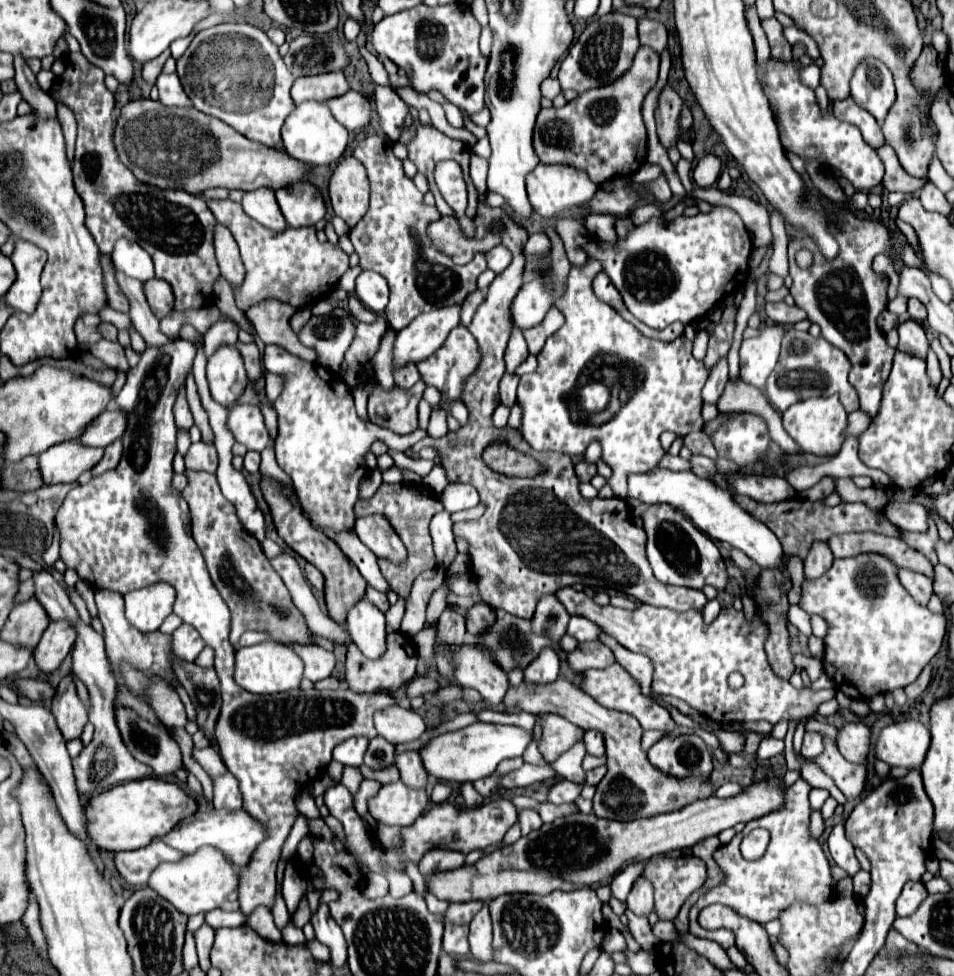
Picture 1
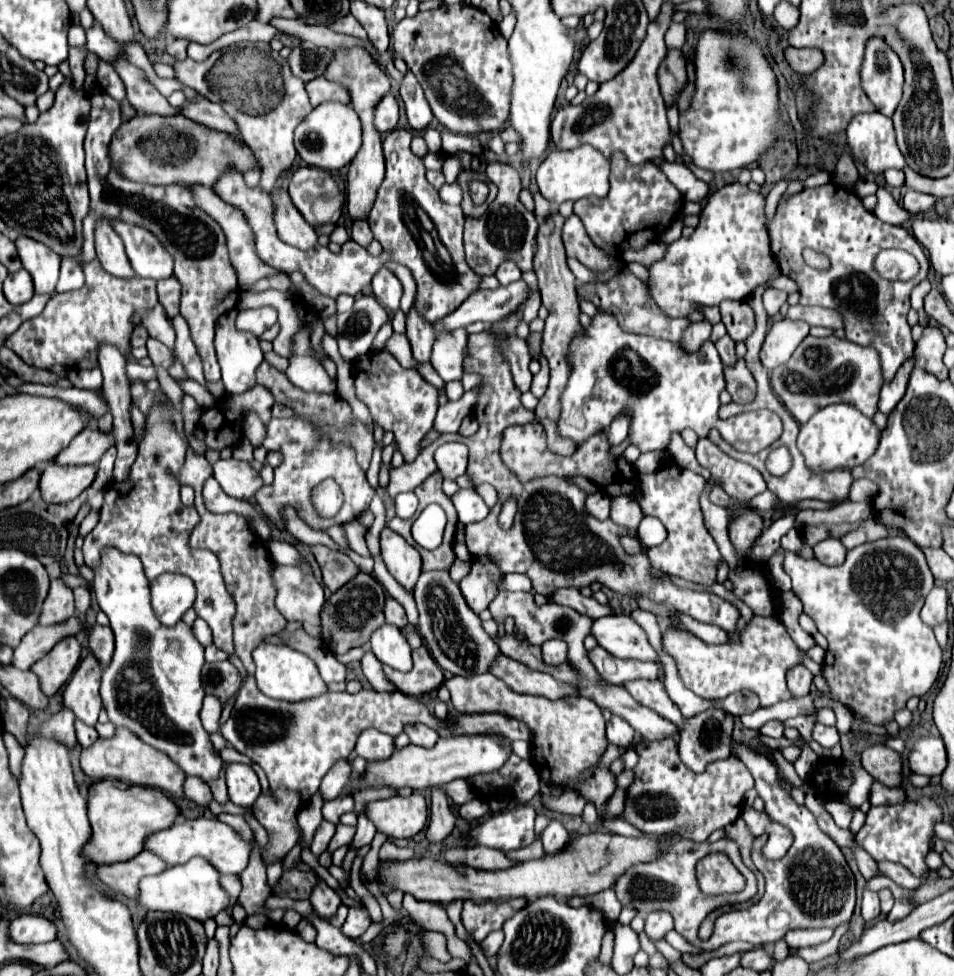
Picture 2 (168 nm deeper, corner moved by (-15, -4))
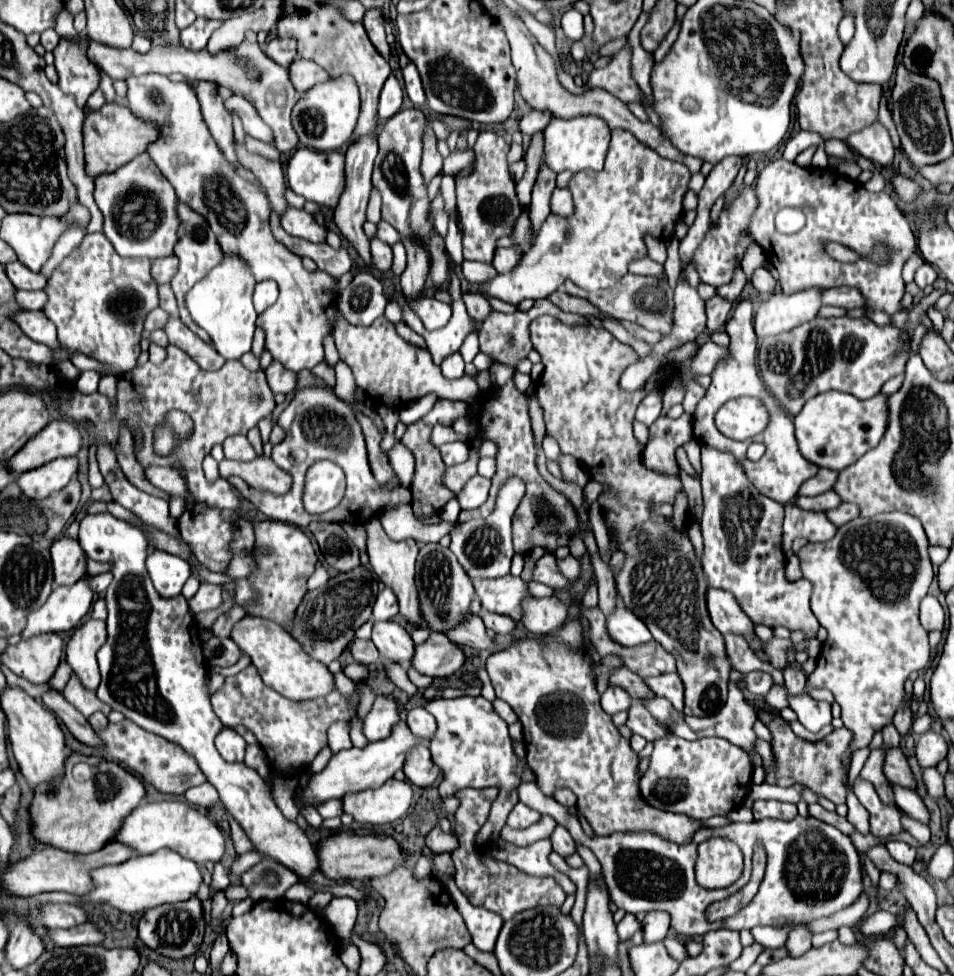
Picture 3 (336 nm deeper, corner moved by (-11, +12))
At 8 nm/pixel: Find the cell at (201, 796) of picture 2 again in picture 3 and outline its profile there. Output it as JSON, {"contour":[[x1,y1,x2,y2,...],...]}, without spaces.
{"contour":[[203,782,201,786,195,786,191,790,185,792,185,798,187,802,191,802,193,806,213,806,219,802,219,796,217,796,217,790,209,784,209,782]]}

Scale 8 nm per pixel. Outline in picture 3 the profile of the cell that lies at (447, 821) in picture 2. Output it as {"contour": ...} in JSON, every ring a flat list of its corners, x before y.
{"contour":[[435,824,435,826,429,830,429,834,425,836,425,842,427,842,427,846,429,846,433,852,437,852,437,854,453,852,453,850,459,846,459,842,457,842,457,838,455,838,453,834,447,836,447,834,441,832,439,824]]}

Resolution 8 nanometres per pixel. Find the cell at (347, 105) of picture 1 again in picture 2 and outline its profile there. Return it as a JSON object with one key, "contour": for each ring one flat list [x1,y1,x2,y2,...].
{"contour":[[387,94,375,108,375,126,379,132,391,132,399,122,399,104,393,94]]}

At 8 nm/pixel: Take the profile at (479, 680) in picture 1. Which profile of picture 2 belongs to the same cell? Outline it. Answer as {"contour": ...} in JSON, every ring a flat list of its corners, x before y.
{"contour":[[449,570,421,572,413,596,419,610,419,634,425,638,427,648,437,664,445,672,459,676,487,672,487,666,499,654,499,648,483,630,479,616,467,606,463,594,459,592,459,584,451,580]]}

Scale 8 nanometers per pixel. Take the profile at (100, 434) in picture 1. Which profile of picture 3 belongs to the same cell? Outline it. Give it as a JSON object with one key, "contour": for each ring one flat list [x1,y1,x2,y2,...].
{"contour":[[55,420,43,432,33,436,11,460,9,468,17,474,43,466,61,456,77,456,83,444,83,432,71,420]]}

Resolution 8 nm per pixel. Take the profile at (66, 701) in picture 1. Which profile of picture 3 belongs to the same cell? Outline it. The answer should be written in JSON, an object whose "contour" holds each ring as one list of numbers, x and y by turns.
{"contour":[[87,620,83,626,79,626,65,648,65,660,71,666,73,674,79,678,83,688,95,692,99,686,99,666,95,660,97,650,107,640,105,622,101,620]]}

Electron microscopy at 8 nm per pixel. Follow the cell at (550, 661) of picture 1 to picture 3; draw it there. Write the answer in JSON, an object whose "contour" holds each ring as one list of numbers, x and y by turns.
{"contour":[[535,598,525,602,523,624,531,634,547,636,559,630,567,620,567,608,555,598]]}

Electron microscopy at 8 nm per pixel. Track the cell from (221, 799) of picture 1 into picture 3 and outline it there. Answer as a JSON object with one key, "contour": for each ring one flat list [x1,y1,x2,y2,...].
{"contour":[[223,728,221,734,215,738,215,746,217,746,217,752,223,756,223,760,227,762,245,760,247,742,237,732,233,732,233,728]]}

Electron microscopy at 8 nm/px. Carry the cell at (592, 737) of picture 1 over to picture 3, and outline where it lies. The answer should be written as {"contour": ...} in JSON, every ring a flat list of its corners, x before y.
{"contour":[[607,688,605,694,601,694,601,706,603,710,613,716,617,712,623,712,623,710,629,710,631,706,631,698,629,694,623,690,623,688]]}

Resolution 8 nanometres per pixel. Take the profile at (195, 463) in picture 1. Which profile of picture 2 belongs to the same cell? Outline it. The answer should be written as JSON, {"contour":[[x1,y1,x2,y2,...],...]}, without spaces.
{"contour":[[233,458,219,460,213,466,213,476,221,484,225,494,241,500,249,500,263,486,263,480,257,470]]}

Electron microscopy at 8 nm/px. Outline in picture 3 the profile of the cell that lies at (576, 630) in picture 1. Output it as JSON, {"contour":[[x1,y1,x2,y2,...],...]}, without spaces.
{"contour":[[617,606,607,616,607,632,621,646,639,646,653,640,645,624,625,606]]}

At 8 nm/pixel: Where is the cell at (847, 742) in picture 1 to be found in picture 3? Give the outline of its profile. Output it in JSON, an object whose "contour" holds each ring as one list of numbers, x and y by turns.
{"contour":[[887,748,885,750,885,762,883,772,891,784,903,784,907,788,915,788,915,780,911,774,911,768,907,764,905,754,901,748]]}

